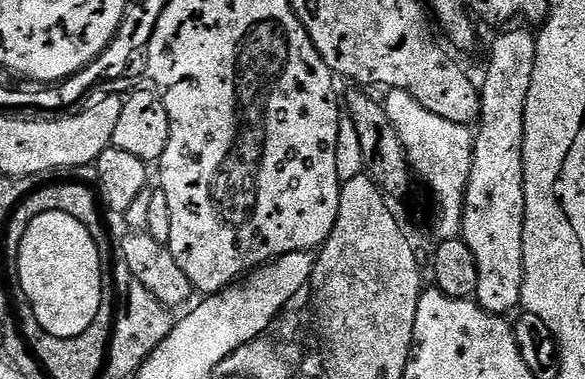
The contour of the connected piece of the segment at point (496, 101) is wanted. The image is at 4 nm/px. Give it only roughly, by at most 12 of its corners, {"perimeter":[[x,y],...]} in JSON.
{"perimeter":[[506,29],[480,79],[460,238],[477,303],[522,301],[524,109],[533,30]]}

